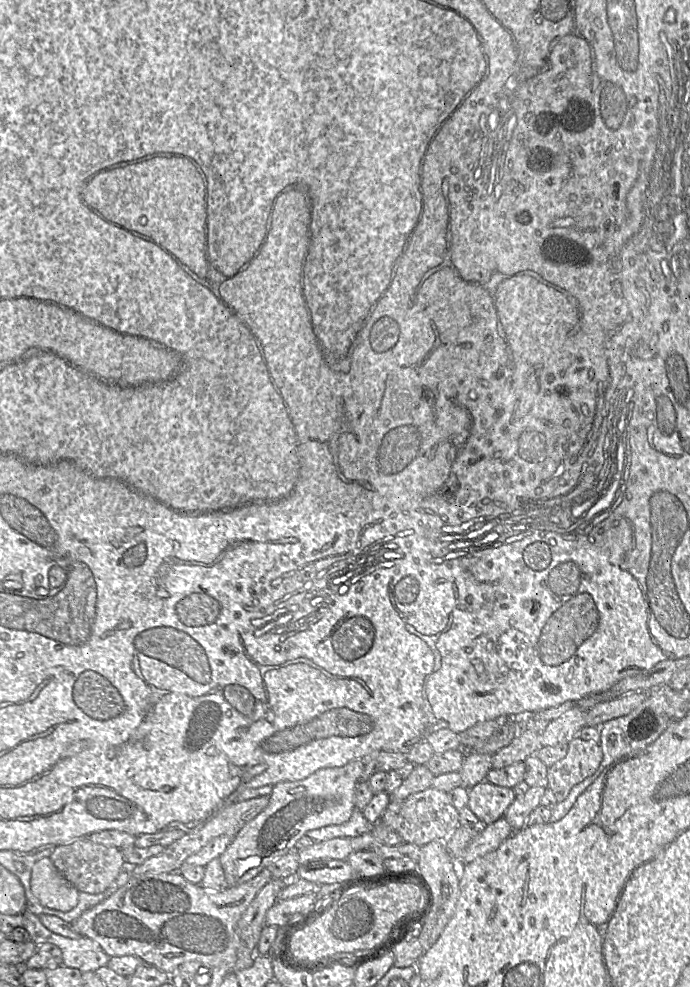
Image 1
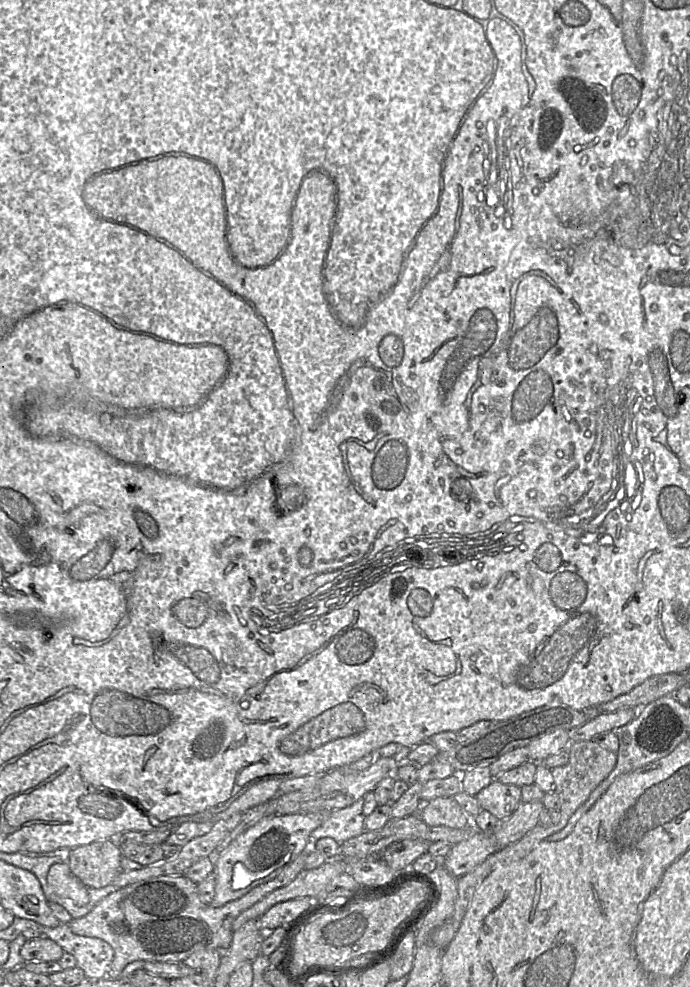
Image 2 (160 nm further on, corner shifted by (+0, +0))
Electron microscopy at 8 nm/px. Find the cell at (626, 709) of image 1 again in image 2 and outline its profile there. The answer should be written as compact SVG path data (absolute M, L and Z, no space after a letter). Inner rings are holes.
M622 708L609 713L602 713L581 726L569 730L571 742L592 740L594 736L603 732L616 730L629 723L638 708Z

